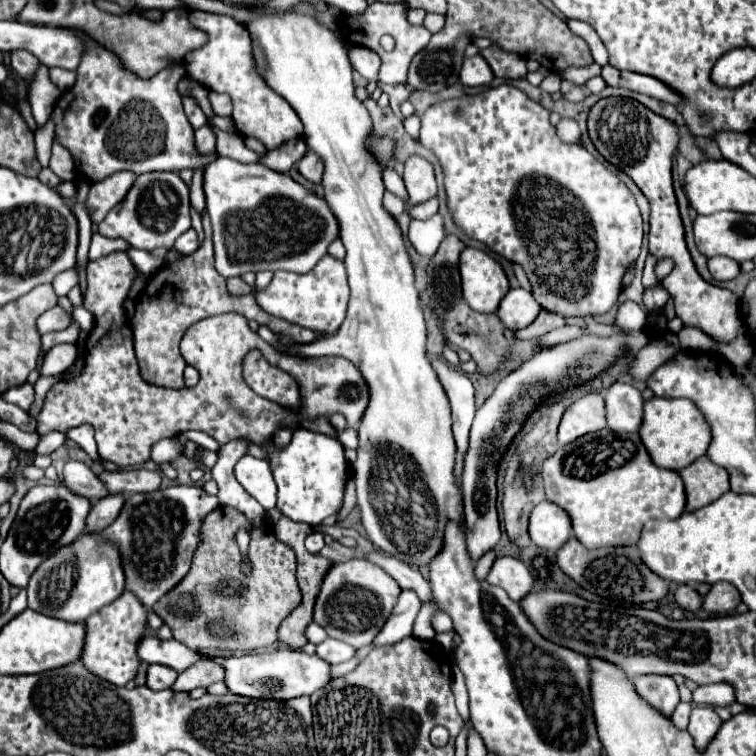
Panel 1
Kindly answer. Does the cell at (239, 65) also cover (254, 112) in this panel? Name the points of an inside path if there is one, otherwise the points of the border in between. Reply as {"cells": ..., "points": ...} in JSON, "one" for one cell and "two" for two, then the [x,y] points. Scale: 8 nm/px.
{"cells":"one","points":[[244,89]]}

